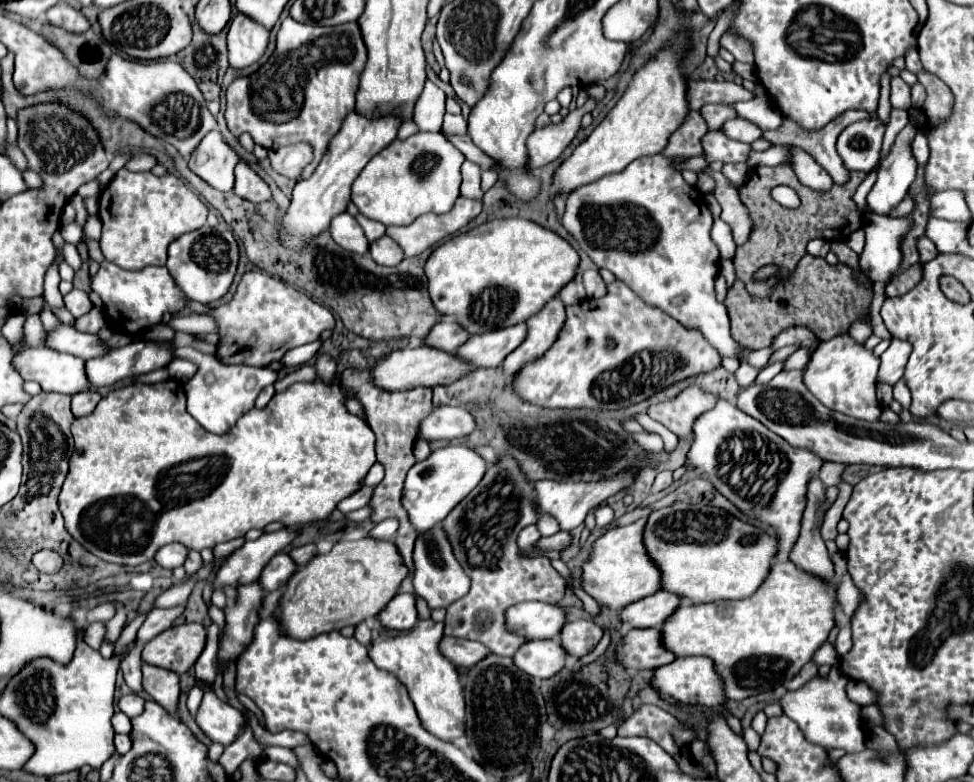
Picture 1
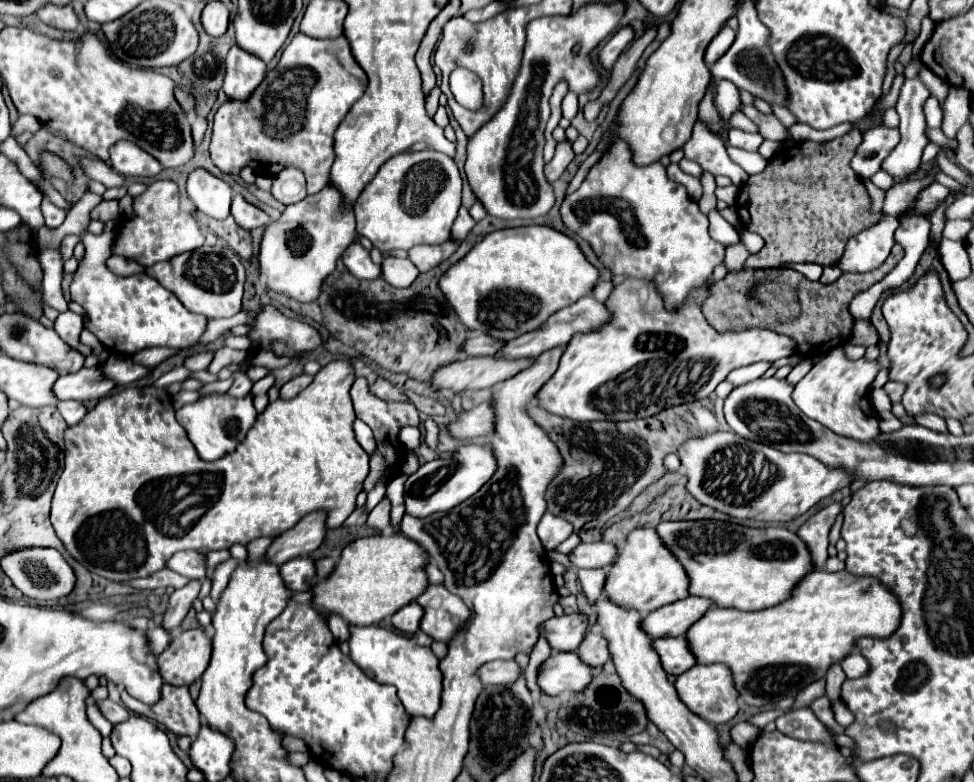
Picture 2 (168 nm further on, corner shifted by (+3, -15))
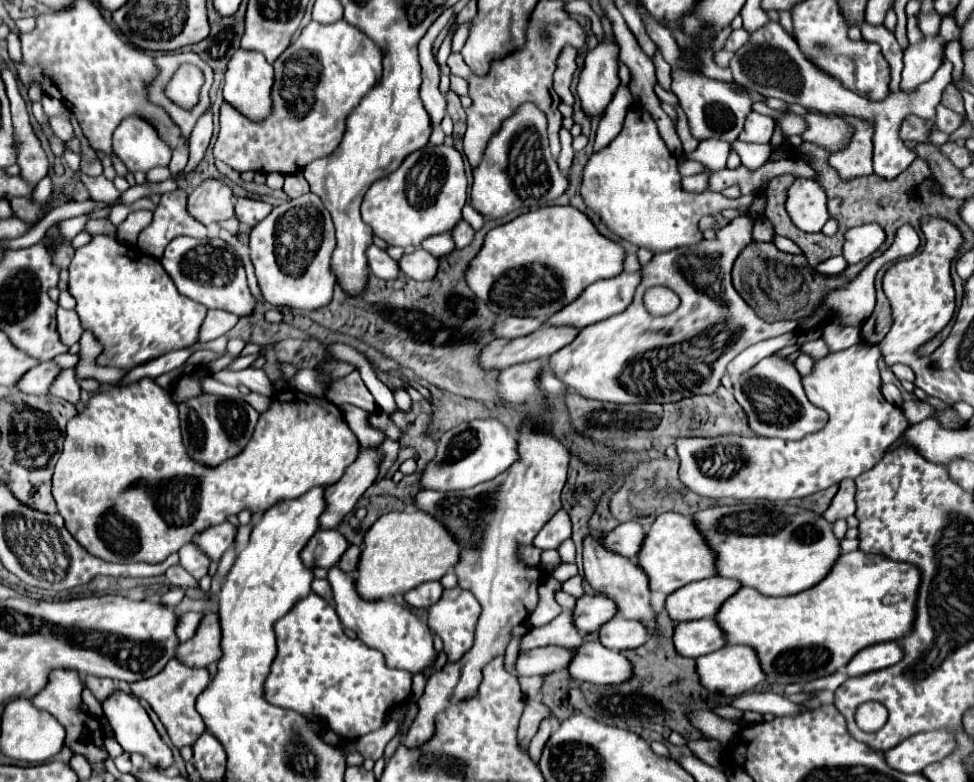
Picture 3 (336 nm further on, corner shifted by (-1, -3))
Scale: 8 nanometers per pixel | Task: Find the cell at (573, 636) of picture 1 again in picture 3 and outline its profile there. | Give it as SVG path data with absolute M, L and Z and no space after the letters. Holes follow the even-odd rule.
M615 616L599 630L599 640L603 646L611 650L627 650L643 646L649 638L647 628L639 624L637 620L627 620L621 616Z

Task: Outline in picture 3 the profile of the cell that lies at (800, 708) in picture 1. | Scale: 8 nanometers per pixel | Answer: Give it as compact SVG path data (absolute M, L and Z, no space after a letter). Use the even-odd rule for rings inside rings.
M747 692L743 696L733 698L731 706L741 712L747 712L747 710L759 712L759 714L771 712L775 716L789 716L803 710L799 704L793 704L789 702L789 698L775 692Z

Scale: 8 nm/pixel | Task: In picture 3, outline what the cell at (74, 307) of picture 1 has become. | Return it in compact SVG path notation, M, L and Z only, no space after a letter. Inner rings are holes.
M57 308L57 332L59 332L59 340L63 340L63 344L67 346L73 346L79 342L83 328L79 324L79 316L75 310Z

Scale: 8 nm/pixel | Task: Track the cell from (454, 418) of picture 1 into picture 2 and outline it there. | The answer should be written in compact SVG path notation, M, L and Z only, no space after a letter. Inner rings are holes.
M491 402L479 404L473 410L463 410L455 422L447 424L447 432L459 440L475 440L493 432L493 410Z

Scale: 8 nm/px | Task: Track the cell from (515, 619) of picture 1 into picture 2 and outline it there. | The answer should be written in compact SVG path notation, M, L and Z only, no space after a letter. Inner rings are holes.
M569 614L569 616L553 616L539 624L539 634L549 642L555 652L571 652L575 650L587 630L587 616Z

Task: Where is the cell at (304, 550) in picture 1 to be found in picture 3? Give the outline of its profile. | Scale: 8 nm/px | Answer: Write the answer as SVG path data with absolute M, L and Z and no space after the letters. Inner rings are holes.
M349 546L347 552L343 554L343 558L339 560L339 568L343 568L343 572L357 572L357 562L361 556L361 546Z

